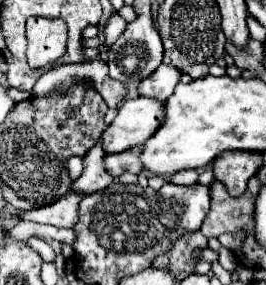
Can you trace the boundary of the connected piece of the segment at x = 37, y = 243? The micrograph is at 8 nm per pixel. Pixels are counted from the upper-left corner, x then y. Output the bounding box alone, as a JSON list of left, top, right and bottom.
[26,237,56,263]

